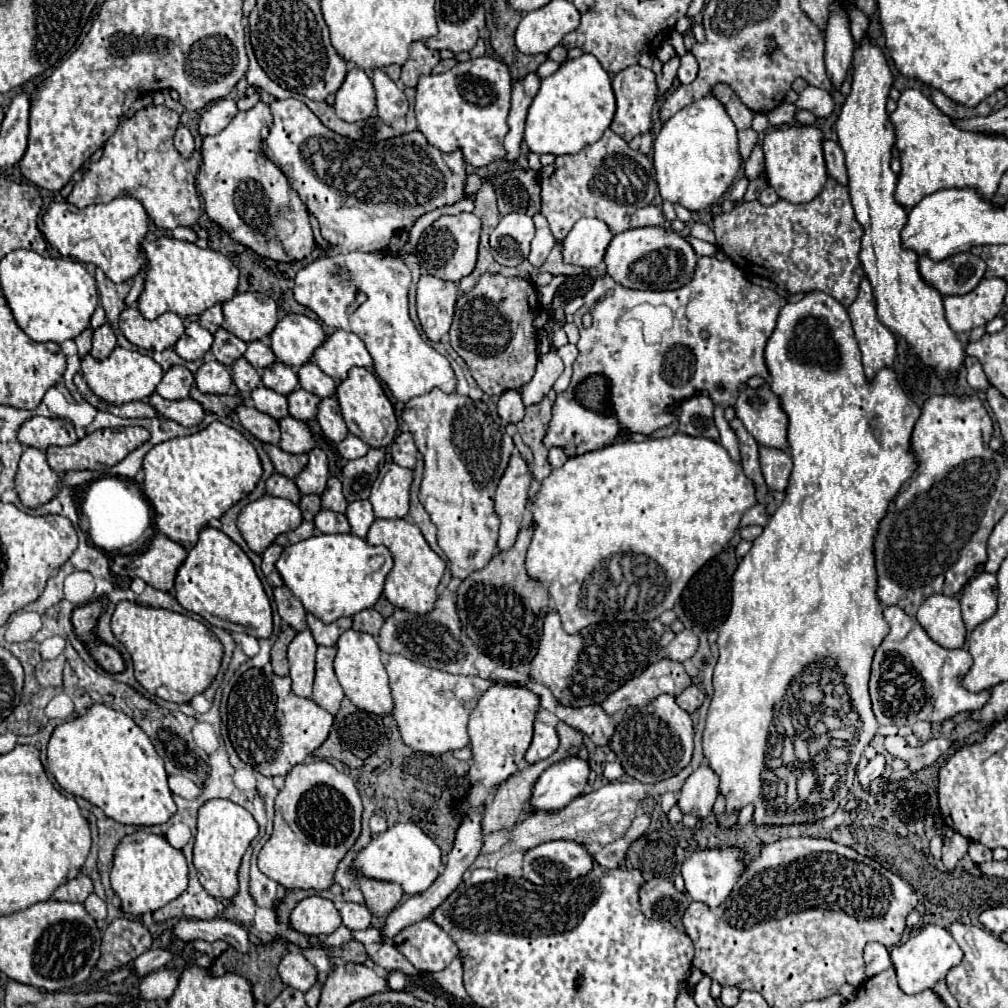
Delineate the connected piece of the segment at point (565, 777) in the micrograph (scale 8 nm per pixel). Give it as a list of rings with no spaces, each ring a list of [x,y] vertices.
[[[567,757],[543,771],[535,781],[531,805],[537,811],[557,811],[585,793],[589,781],[589,763],[581,757]]]

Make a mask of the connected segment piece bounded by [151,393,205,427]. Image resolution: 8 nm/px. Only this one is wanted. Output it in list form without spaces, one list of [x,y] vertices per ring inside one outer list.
[[[157,393],[151,395],[151,405],[157,409],[159,415],[177,421],[185,427],[191,425],[199,425],[205,417],[205,411],[199,403],[195,403],[195,399],[181,399],[181,401],[167,401],[163,397],[159,397]]]

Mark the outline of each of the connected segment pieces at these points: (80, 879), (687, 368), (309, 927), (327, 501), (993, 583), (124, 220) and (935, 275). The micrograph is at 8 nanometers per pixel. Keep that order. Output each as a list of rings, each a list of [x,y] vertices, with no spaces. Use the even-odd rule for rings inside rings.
[[[81,873],[75,879],[71,879],[65,885],[61,885],[53,893],[53,899],[55,901],[77,901],[77,903],[83,903],[91,893],[93,893],[93,883],[91,883],[91,879],[87,875]]]
[[[699,257],[693,281],[675,291],[637,291],[615,283],[609,275],[599,277],[593,287],[583,295],[583,307],[573,315],[575,325],[581,331],[581,339],[577,343],[579,357],[573,363],[573,377],[569,389],[561,393],[555,401],[549,433],[543,439],[545,445],[559,447],[565,451],[565,455],[575,457],[601,449],[603,445],[611,445],[621,431],[651,435],[659,427],[673,423],[669,415],[673,413],[671,409],[675,403],[689,399],[701,391],[707,391],[715,405],[723,409],[731,407],[737,399],[737,387],[741,383],[745,383],[753,375],[761,375],[765,379],[769,377],[763,359],[763,347],[767,345],[767,339],[775,329],[781,311],[779,299],[783,297],[777,291],[747,281],[741,269],[731,259],[719,261],[715,257]],[[585,313],[591,313],[593,317],[593,325],[589,329],[583,329],[581,325]],[[703,329],[709,331],[707,339],[701,337]],[[653,331],[661,331],[661,335],[651,341],[647,333]],[[589,375],[603,375],[609,381],[609,401],[613,403],[613,407],[617,407],[615,415],[591,411],[577,401],[575,389]],[[719,385],[723,385],[723,391],[717,389]]]
[[[313,895],[297,903],[289,915],[289,925],[305,935],[331,935],[341,925],[341,917],[329,899]]]
[[[331,477],[327,481],[327,489],[321,495],[321,503],[323,503],[323,509],[335,511],[335,513],[345,513],[347,511],[347,499],[343,497],[341,481],[337,477]]]
[[[979,573],[973,577],[961,595],[961,611],[967,629],[975,629],[997,609],[997,579],[993,573]]]
[[[117,197],[109,203],[83,209],[77,209],[67,201],[53,203],[43,217],[43,235],[61,257],[93,263],[95,267],[101,267],[113,283],[125,283],[145,267],[145,257],[141,255],[139,245],[147,235],[147,213],[133,197]]]
[[[965,251],[951,255],[943,261],[933,261],[931,257],[919,257],[921,277],[933,285],[941,295],[965,295],[977,287],[983,279],[987,263],[979,255]]]

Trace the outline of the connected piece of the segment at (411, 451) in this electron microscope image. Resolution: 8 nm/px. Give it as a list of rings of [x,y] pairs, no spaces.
[[[403,431],[395,437],[393,445],[391,445],[391,457],[397,465],[407,467],[407,469],[415,469],[415,455],[417,455],[417,447],[413,443],[413,437],[409,431]]]

